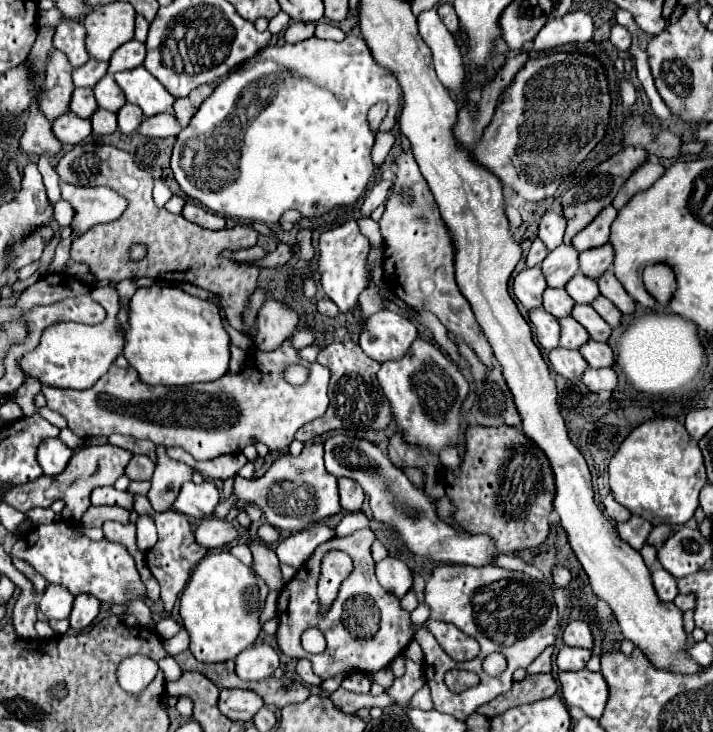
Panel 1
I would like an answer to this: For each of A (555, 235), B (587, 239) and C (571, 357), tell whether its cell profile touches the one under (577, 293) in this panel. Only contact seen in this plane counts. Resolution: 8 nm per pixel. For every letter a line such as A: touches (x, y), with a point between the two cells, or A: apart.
A: apart
B: apart
C: apart

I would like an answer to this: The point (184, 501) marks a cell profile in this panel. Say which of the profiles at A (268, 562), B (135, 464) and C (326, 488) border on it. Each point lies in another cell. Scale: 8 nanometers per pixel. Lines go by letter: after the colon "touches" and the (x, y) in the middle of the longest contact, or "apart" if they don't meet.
A: apart
B: apart
C: touches (215, 506)

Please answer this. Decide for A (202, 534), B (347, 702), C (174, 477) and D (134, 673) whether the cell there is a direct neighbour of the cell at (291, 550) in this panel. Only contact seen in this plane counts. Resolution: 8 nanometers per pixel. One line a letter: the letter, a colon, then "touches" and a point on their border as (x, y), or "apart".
A: apart
B: apart
C: apart
D: apart

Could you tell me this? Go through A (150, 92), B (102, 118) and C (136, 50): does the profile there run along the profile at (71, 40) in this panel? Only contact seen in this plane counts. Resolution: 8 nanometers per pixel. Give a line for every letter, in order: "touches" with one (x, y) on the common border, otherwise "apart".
A: apart
B: apart
C: apart

